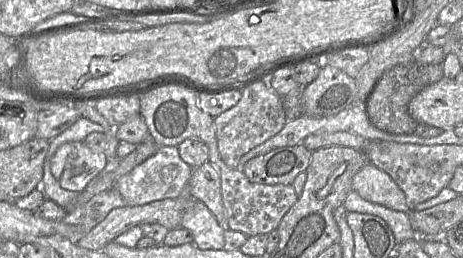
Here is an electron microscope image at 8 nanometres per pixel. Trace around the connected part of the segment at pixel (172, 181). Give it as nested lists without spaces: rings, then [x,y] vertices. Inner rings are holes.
[[[160,146],[153,156],[120,177],[115,187],[129,207],[143,206],[164,199],[176,199],[187,192],[192,170],[193,168],[181,159],[177,147]]]

